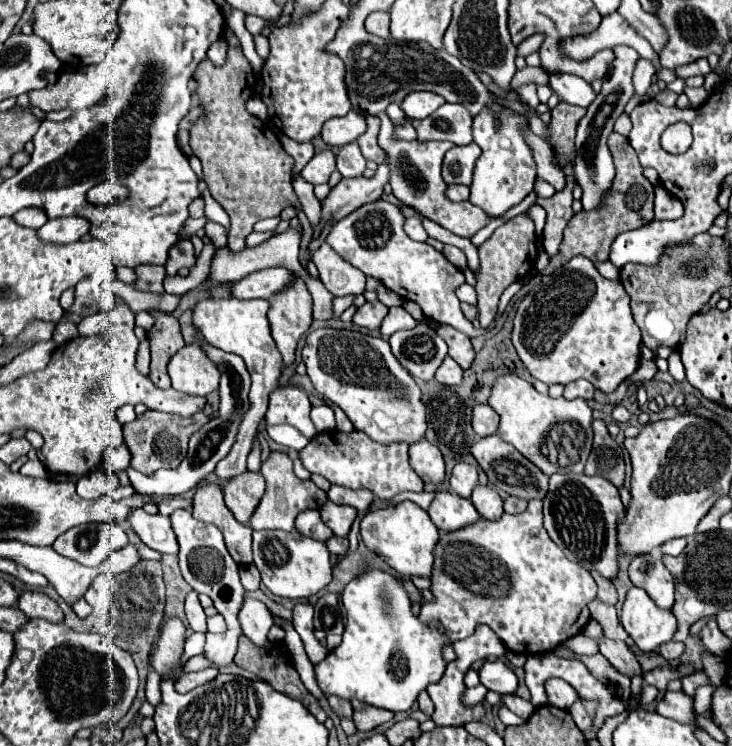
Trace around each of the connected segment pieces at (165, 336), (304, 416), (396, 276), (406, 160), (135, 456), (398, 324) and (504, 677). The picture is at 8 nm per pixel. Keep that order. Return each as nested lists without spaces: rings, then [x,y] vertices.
[[[151,311],[155,325],[149,331],[150,343],[150,373],[149,378],[155,386],[161,389],[171,387],[171,380],[167,372],[169,359],[185,345],[179,321],[173,313]]]
[[[279,387],[277,391],[271,393],[265,419],[267,419],[267,425],[281,425],[281,423],[293,425],[307,439],[313,439],[317,431],[309,419],[309,411],[311,411],[311,403],[303,389]]]
[[[377,199],[375,203],[365,203],[351,215],[337,221],[325,237],[325,243],[329,243],[335,253],[361,269],[365,275],[377,277],[399,297],[419,303],[425,317],[437,323],[447,323],[457,331],[475,337],[477,331],[473,329],[471,321],[465,319],[459,307],[459,299],[455,297],[455,289],[465,283],[463,273],[453,263],[449,263],[441,251],[433,249],[431,245],[413,241],[403,231],[403,223],[405,217],[397,205],[385,199]]]
[[[383,113],[377,115],[381,119],[381,133],[379,133],[379,145],[385,149],[385,153],[389,155],[389,163],[391,163],[391,177],[389,183],[393,187],[393,195],[397,199],[401,199],[405,205],[417,209],[421,215],[429,217],[431,221],[443,225],[445,229],[453,231],[455,235],[461,237],[473,237],[481,227],[485,227],[489,223],[489,215],[483,213],[483,209],[471,205],[469,201],[463,203],[453,203],[445,197],[447,188],[441,171],[445,153],[455,147],[455,143],[447,143],[447,141],[393,141],[393,123],[391,119]]]
[[[147,411],[139,415],[133,423],[123,425],[123,437],[125,445],[131,451],[131,465],[141,471],[143,475],[153,475],[157,469],[175,469],[187,455],[187,441],[189,437],[199,431],[209,417],[205,413],[195,413],[193,417],[179,417],[179,415],[169,415],[169,413],[155,413]]]
[[[391,307],[389,313],[387,313],[387,317],[383,319],[379,331],[381,331],[381,337],[389,339],[395,331],[399,331],[399,329],[411,329],[415,325],[417,325],[417,321],[403,307]]]
[[[485,661],[479,669],[481,683],[497,693],[515,693],[519,687],[517,675],[503,661]]]

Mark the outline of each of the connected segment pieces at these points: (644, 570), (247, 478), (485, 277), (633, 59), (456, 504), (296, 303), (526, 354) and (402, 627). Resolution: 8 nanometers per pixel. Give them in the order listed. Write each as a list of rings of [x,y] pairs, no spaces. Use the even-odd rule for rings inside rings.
[[[637,555],[629,565],[629,579],[635,587],[647,591],[659,609],[671,609],[675,603],[673,577],[653,555]]]
[[[245,471],[243,475],[237,475],[235,479],[227,481],[223,493],[225,493],[225,505],[235,515],[235,519],[243,525],[249,523],[251,513],[255,511],[257,503],[261,501],[265,491],[265,479],[261,473]]]
[[[521,213],[501,227],[493,231],[493,235],[479,247],[479,269],[475,271],[475,291],[477,291],[477,309],[481,329],[487,329],[497,315],[497,305],[501,293],[517,279],[525,277],[537,261],[537,245],[535,245],[535,223],[529,213]]]
[[[619,45],[613,51],[615,51],[615,61],[613,61],[611,71],[603,79],[603,89],[595,97],[595,101],[587,107],[587,113],[579,121],[579,127],[577,127],[577,139],[575,139],[577,155],[575,155],[573,171],[575,171],[575,179],[577,179],[579,187],[583,189],[581,201],[583,201],[585,211],[601,209],[607,193],[611,191],[615,167],[613,167],[611,151],[607,147],[607,135],[613,133],[613,123],[617,121],[617,117],[623,113],[625,105],[633,97],[631,75],[633,75],[633,69],[635,69],[635,63],[637,63],[637,51],[627,47],[627,45]]]
[[[437,491],[431,507],[427,509],[431,521],[439,531],[457,531],[459,527],[467,527],[471,523],[477,523],[481,515],[473,507],[469,499],[451,495],[447,491]]]
[[[301,277],[295,279],[291,287],[273,295],[271,309],[267,313],[273,339],[283,355],[283,365],[291,365],[295,361],[295,347],[299,337],[307,333],[313,323],[313,299]]]
[[[581,255],[571,259],[553,275],[541,277],[541,285],[525,295],[515,313],[513,345],[535,379],[547,385],[553,383],[567,385],[577,379],[587,379],[589,383],[593,383],[595,389],[601,389],[603,393],[615,391],[619,383],[631,377],[637,371],[641,357],[639,353],[641,333],[633,321],[627,291],[619,281],[605,279],[597,271],[597,267],[587,257]]]
[[[369,569],[349,581],[349,585],[343,591],[343,607],[347,611],[347,623],[343,633],[343,643],[329,651],[329,655],[315,665],[315,679],[319,689],[325,693],[325,697],[337,695],[339,699],[359,699],[361,703],[381,707],[387,711],[409,711],[411,705],[417,701],[417,695],[429,685],[441,679],[445,671],[445,661],[441,657],[443,649],[443,629],[437,629],[437,625],[423,625],[413,613],[411,613],[411,601],[405,593],[405,589],[395,583],[395,579],[387,573],[381,573],[377,569]]]

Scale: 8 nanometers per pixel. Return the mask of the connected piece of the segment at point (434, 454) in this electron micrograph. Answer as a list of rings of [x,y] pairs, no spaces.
[[[421,439],[409,447],[409,461],[415,473],[433,485],[441,485],[445,481],[445,461],[441,451],[431,445],[427,439]]]

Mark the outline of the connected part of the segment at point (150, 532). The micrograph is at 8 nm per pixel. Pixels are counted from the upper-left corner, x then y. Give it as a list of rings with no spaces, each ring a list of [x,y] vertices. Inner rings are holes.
[[[131,511],[129,525],[141,537],[141,541],[159,551],[159,553],[177,553],[177,539],[171,529],[169,517],[163,515],[149,515],[147,511]]]

